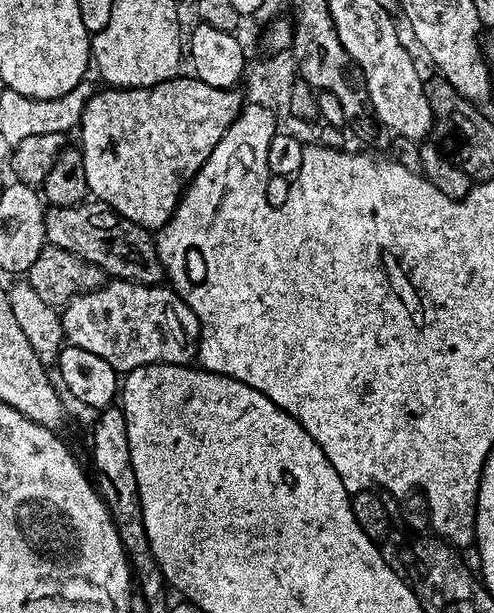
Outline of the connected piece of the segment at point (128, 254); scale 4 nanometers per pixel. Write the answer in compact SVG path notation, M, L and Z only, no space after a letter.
M90 199L78 206L49 206L44 214L44 236L49 246L66 249L98 265L107 276L148 286L159 286L165 280L153 234L97 200Z

